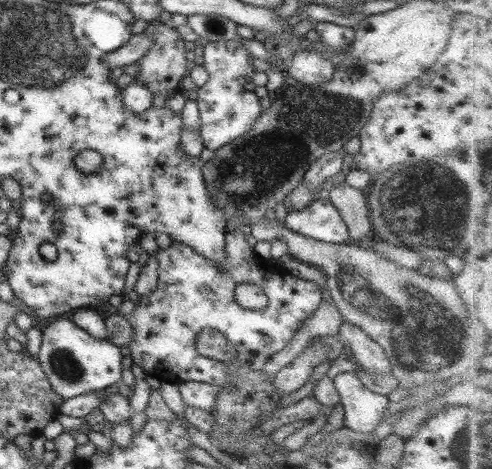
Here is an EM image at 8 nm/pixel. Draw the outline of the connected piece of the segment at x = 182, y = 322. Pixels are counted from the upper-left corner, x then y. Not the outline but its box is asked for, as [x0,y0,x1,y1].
[118,231,321,386]

